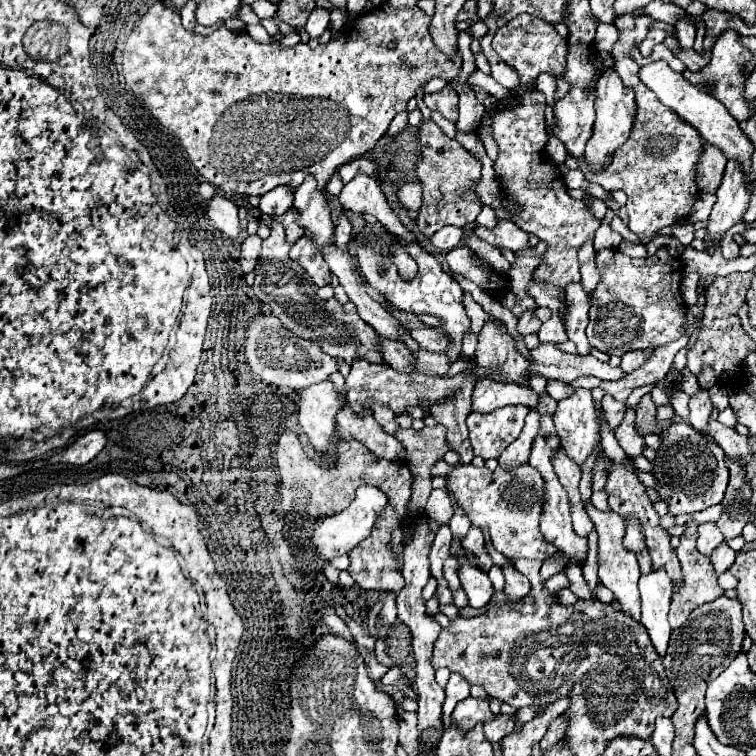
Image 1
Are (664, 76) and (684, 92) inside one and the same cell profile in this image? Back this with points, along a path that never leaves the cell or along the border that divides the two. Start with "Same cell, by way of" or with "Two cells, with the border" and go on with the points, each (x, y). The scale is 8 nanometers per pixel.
Same cell, by way of (673, 88)

